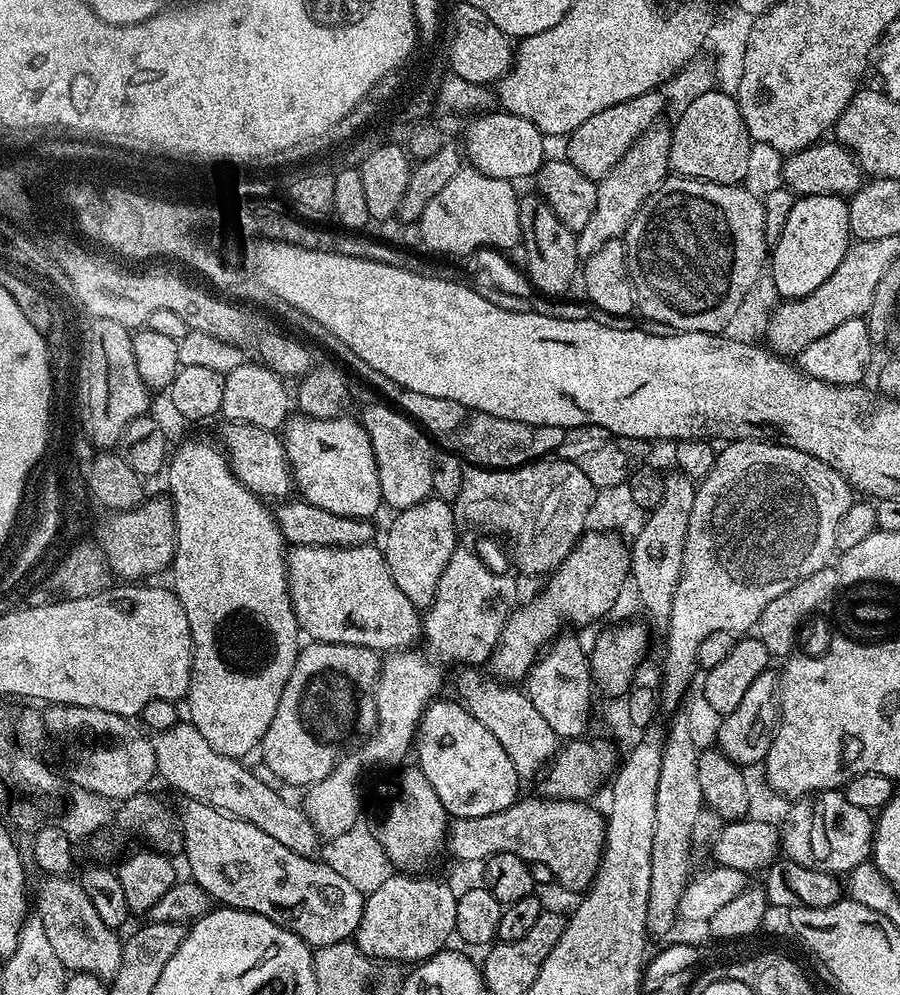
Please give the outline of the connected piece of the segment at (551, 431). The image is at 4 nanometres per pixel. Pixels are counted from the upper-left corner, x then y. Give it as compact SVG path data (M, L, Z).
M480 412L460 436L452 436L452 452L455 452L465 465L478 468L520 468L523 464L531 464L551 457L555 448L563 449L565 429L554 426L538 426L523 424L506 418L498 418L494 414Z

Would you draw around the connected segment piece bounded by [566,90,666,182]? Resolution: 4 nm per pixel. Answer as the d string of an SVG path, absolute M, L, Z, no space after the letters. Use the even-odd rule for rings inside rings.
M660 90L635 96L626 102L618 102L618 106L610 106L610 110L602 110L602 114L594 114L594 118L586 118L586 122L582 122L582 126L578 126L570 133L566 140L568 143L566 159L574 166L574 170L582 170L582 174L586 174L586 178L598 182L603 176L610 174L610 170L614 170L614 166L618 166L618 162L622 162L622 154L626 154L626 150L630 150L630 146L634 146L634 142L647 128L653 127L659 121L656 119L663 114L664 110L666 111L666 103Z

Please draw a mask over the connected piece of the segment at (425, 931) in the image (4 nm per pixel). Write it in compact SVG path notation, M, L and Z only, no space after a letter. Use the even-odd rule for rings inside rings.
M397 873L370 892L354 943L367 957L380 962L414 964L443 951L457 924L457 893L446 883L416 874Z

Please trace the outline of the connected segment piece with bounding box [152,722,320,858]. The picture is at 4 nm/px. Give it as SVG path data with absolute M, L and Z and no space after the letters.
M177 722L170 730L155 733L152 746L156 751L159 779L181 792L181 797L202 802L233 820L245 820L258 826L262 834L270 834L270 838L282 842L292 853L311 858L319 853L319 837L303 807L287 804L279 791L258 782L251 767L243 768L237 757L218 754L190 722Z

